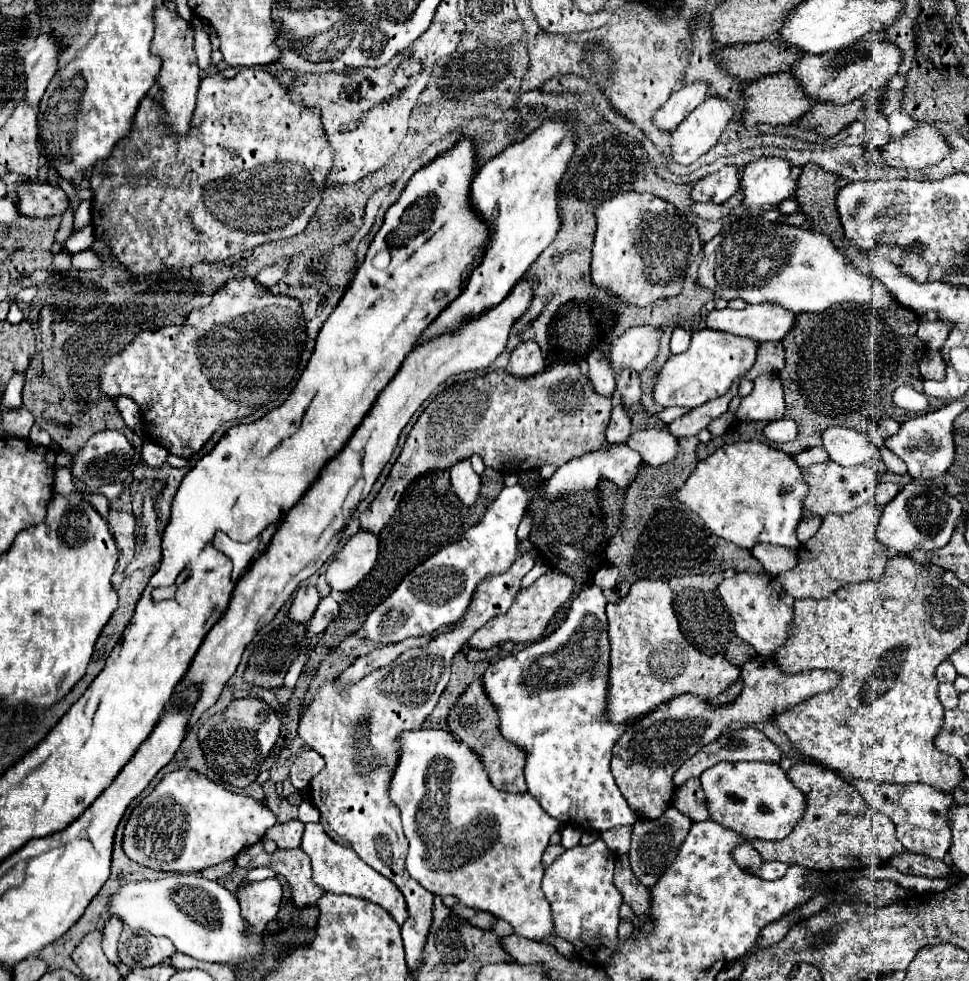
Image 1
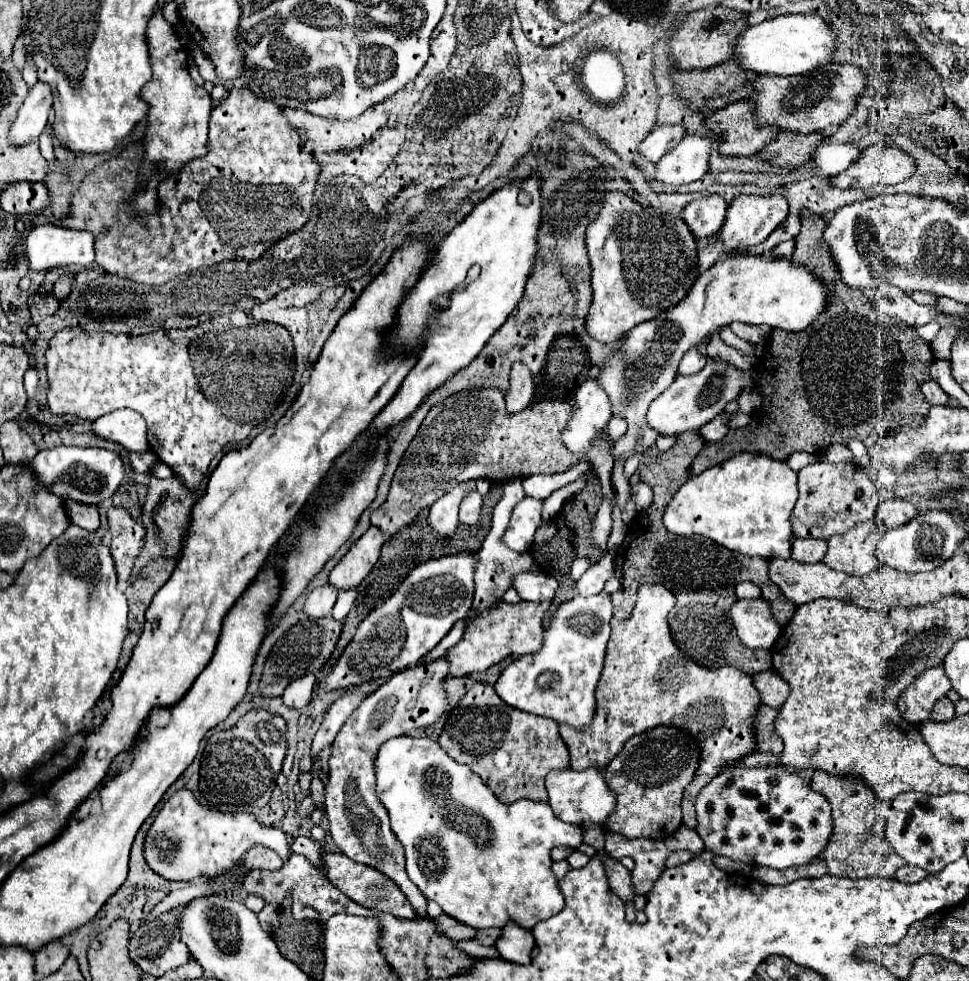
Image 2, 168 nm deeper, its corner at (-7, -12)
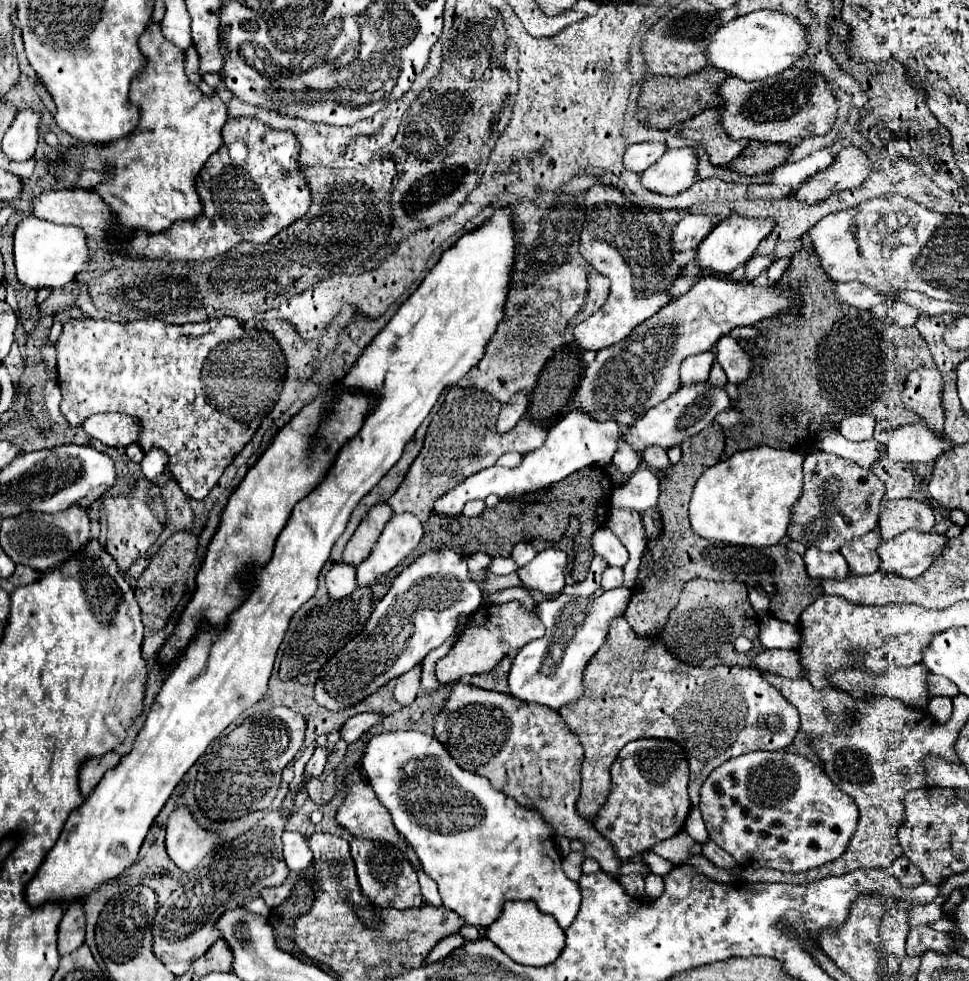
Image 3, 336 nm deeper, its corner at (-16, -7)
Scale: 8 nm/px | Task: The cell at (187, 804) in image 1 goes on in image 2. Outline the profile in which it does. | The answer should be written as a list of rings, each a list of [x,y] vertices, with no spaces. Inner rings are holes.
[[[183,788],[177,790],[159,810],[149,834],[147,834],[147,842],[145,842],[145,860],[151,866],[151,870],[155,870],[159,876],[167,878],[167,880],[193,880],[197,876],[215,876],[221,870],[227,870],[233,866],[233,862],[237,862],[253,844],[263,844],[271,850],[275,850],[279,854],[279,858],[283,862],[289,860],[291,856],[291,848],[289,848],[289,840],[287,836],[279,830],[279,828],[267,828],[263,824],[259,824],[255,820],[253,814],[247,812],[235,812],[235,814],[227,814],[227,812],[217,812],[217,810],[207,810],[203,804],[199,804],[193,796],[191,790]]]

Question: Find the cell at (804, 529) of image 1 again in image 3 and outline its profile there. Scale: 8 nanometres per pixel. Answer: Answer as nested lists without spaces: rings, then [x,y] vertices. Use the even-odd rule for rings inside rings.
[[[808,547],[804,553],[804,563],[810,577],[826,577],[826,579],[844,579],[850,575],[846,559],[836,553],[824,553],[816,547]]]

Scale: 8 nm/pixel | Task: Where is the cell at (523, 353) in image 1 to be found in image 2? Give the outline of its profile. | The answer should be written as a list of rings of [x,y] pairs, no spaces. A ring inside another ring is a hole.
[[[517,364],[511,368],[511,378],[509,378],[509,390],[505,392],[505,404],[507,412],[515,414],[521,412],[523,408],[529,406],[531,398],[535,392],[535,380],[529,374],[529,370],[523,364]]]

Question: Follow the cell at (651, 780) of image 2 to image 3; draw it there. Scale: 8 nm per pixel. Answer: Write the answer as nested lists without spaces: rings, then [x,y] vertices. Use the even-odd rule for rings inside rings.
[[[668,739],[630,741],[618,753],[618,759],[610,767],[610,773],[612,773],[610,797],[600,809],[594,825],[596,825],[596,831],[614,845],[614,851],[620,859],[630,859],[636,853],[648,851],[652,845],[666,841],[684,829],[684,821],[692,807],[688,797],[690,769],[688,769],[688,757],[684,753],[684,747],[678,741],[668,741]]]

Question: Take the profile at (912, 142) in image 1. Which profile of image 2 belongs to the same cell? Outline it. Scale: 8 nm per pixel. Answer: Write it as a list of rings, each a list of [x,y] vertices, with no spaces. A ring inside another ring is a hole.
[[[873,144],[841,174],[831,178],[837,188],[869,188],[875,184],[899,184],[915,172],[915,158],[893,146]]]

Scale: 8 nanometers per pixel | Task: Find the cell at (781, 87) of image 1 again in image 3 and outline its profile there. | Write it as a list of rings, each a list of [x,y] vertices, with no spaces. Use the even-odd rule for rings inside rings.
[[[720,109],[702,111],[700,115],[682,123],[680,133],[692,139],[694,143],[702,145],[708,151],[710,161],[714,165],[732,163],[740,155],[740,149],[746,149],[750,143],[750,141],[734,141],[724,133],[724,129],[720,127]]]

